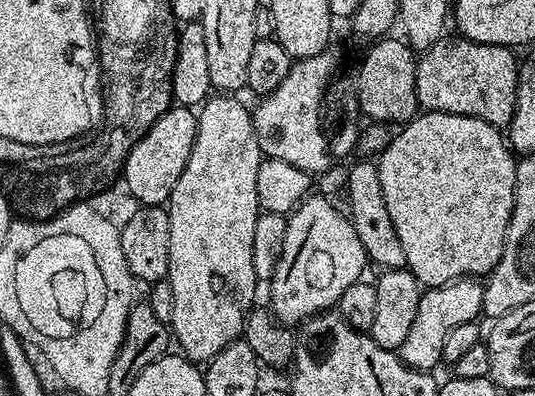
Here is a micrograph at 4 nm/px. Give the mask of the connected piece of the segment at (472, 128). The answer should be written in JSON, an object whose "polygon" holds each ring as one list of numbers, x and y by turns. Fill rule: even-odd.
{"polygon":[[442,110,421,112,412,122,404,123,394,133,387,148,376,159,376,164,379,168,379,185,383,188,383,200,387,203,387,213,391,216,391,224,395,224,395,233,399,235,399,241,403,243,401,257,404,265,415,275,422,287,442,286,466,276,488,276,495,268,495,264,499,264,499,256,505,247,507,228,513,215,513,193,517,187,518,159,506,135,498,127,487,124,487,120,479,120,462,114,445,114]]}

